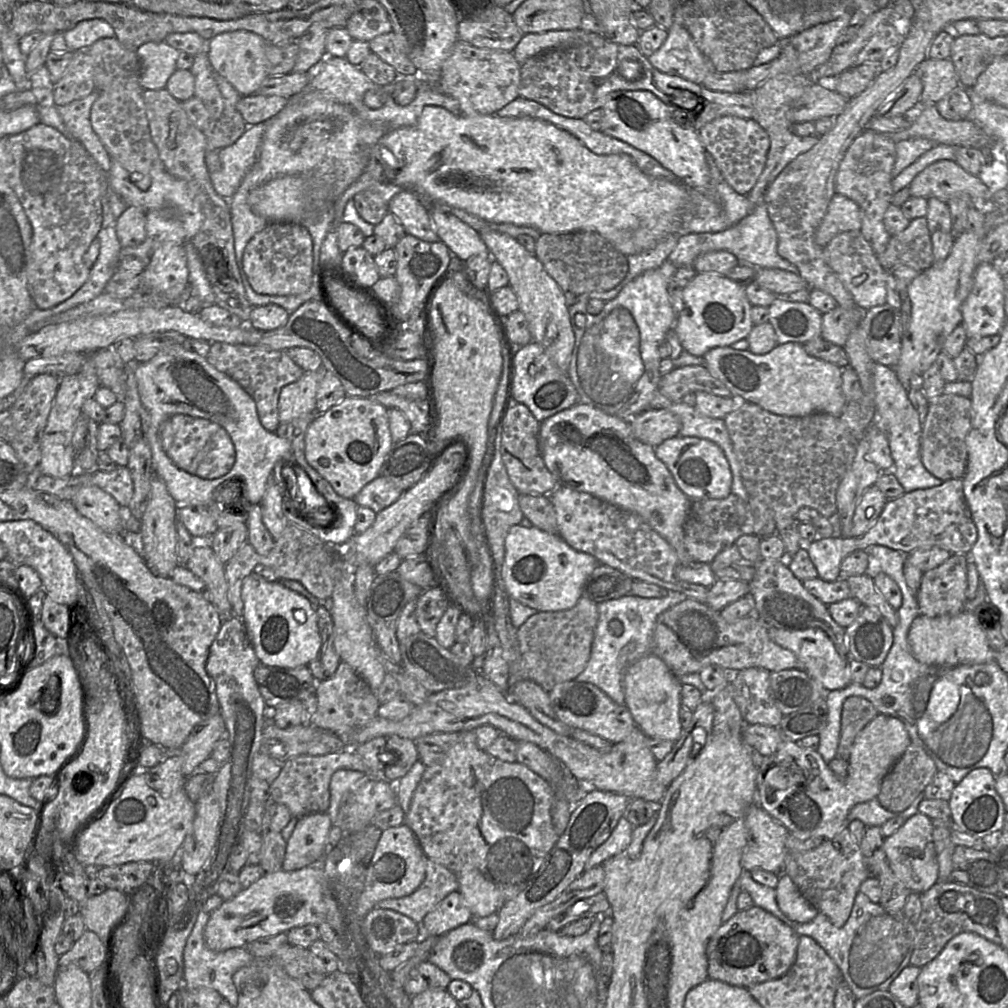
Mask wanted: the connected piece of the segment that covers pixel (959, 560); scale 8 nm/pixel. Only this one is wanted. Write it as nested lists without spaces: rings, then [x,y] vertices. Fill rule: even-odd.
[[[953,554],[940,566],[923,573],[916,595],[920,615],[954,616],[965,610],[969,556]]]

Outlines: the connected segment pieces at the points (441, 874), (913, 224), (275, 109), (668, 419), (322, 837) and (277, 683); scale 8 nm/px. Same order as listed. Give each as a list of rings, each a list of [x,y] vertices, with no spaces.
[[[425,857],[425,878],[420,886],[410,895],[401,898],[384,899],[376,905],[378,908],[391,909],[406,915],[414,922],[421,925],[425,915],[432,911],[447,895],[458,891],[457,875],[446,867]]]
[[[926,218],[910,220],[902,232],[890,237],[885,250],[877,254],[877,258],[888,272],[898,265],[907,265],[918,272],[930,268],[934,257]]]
[[[253,94],[242,96],[236,108],[245,123],[252,126],[263,123],[277,115],[288,103],[289,98]]]
[[[668,409],[644,411],[625,420],[634,437],[652,447],[678,436],[681,429],[680,419]]]
[[[327,812],[298,818],[292,835],[286,842],[282,869],[293,871],[322,861],[331,827],[332,823]]]
[[[260,663],[254,670],[254,678],[265,705],[274,709],[316,694],[317,680],[307,665],[282,668]]]

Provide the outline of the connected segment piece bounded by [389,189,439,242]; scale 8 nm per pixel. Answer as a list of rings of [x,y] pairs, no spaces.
[[[404,189],[394,195],[389,203],[389,212],[398,219],[407,234],[426,242],[439,240],[428,209],[413,190]]]

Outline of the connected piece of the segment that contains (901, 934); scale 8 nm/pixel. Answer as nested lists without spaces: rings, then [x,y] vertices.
[[[743,869],[737,884],[752,897],[754,906],[761,907],[800,936],[812,937],[830,956],[839,968],[843,981],[849,986],[856,999],[875,991],[888,990],[892,981],[908,965],[915,945],[915,927],[902,911],[891,911],[879,903],[873,903],[861,892],[857,892],[850,916],[841,927],[836,927],[829,918],[818,913],[811,921],[799,923],[789,919],[779,908],[775,888],[756,882],[748,870]]]

